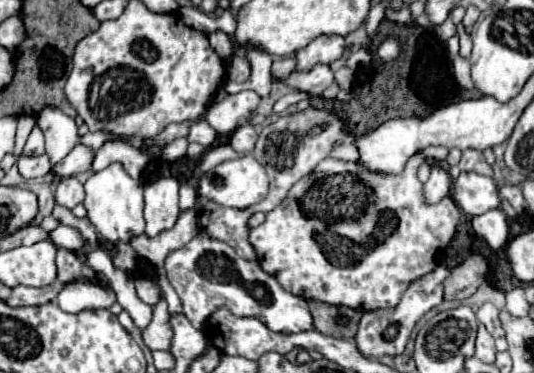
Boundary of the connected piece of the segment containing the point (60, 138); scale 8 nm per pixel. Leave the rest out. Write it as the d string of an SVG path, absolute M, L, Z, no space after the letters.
M46 107L38 113L36 117L38 127L42 129L44 137L46 137L46 155L50 157L50 163L56 165L60 159L64 159L76 143L88 143L94 149L100 149L108 139L118 139L116 135L98 131L94 135L98 135L98 139L94 141L92 135L86 137L78 137L76 133L76 123L72 117L68 117L66 113L62 113L56 107Z

